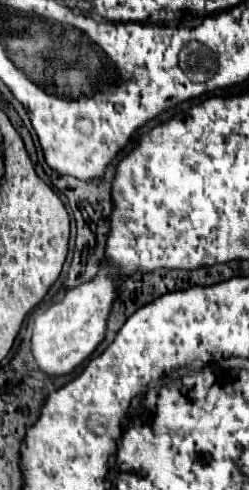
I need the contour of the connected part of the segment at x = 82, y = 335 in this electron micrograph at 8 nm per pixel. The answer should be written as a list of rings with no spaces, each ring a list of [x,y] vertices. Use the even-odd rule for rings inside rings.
[[[101,268],[91,282],[71,288],[61,302],[35,316],[31,352],[41,372],[49,376],[65,376],[93,354],[105,336],[107,314],[115,298],[115,282],[111,282],[113,278],[115,274],[111,274],[111,270]]]

